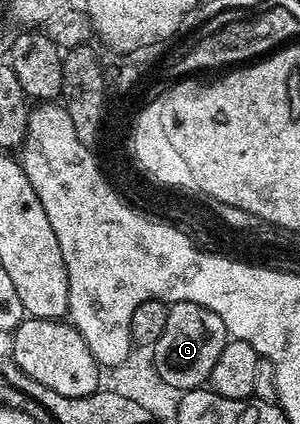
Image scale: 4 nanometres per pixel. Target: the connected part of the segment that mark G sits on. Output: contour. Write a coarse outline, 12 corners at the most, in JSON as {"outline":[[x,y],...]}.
{"outline":[[200,302],[170,306],[152,347],[183,392],[205,387],[227,341]]}

